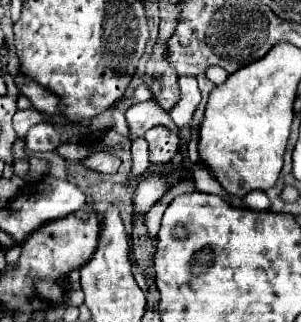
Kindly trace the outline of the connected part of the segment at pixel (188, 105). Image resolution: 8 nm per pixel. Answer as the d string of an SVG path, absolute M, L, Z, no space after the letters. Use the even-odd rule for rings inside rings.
M180 77L178 85L180 85L180 95L182 97L176 103L176 107L170 111L170 117L178 127L186 127L186 123L190 123L190 119L192 119L192 115L194 115L202 97L200 97L196 77Z

